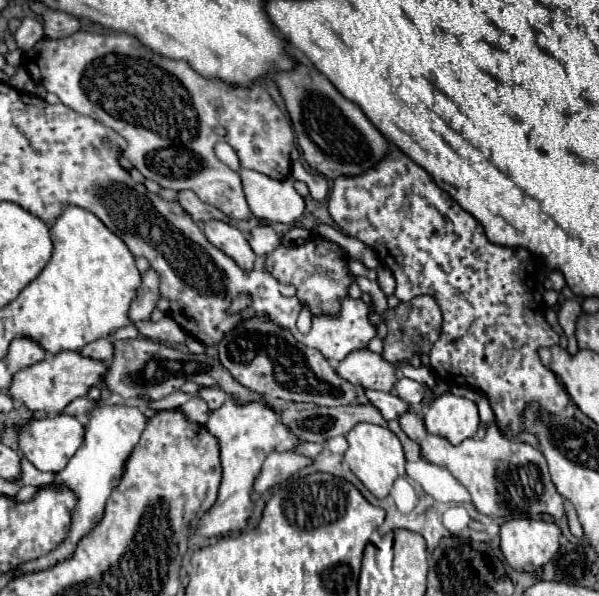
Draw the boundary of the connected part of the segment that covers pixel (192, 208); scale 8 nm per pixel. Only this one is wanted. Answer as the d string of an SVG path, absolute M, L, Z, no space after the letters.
M191 190L179 192L179 204L185 208L185 212L195 220L195 222L207 222L207 220L221 220L229 222L229 218L215 206L209 206L199 200L199 196Z

